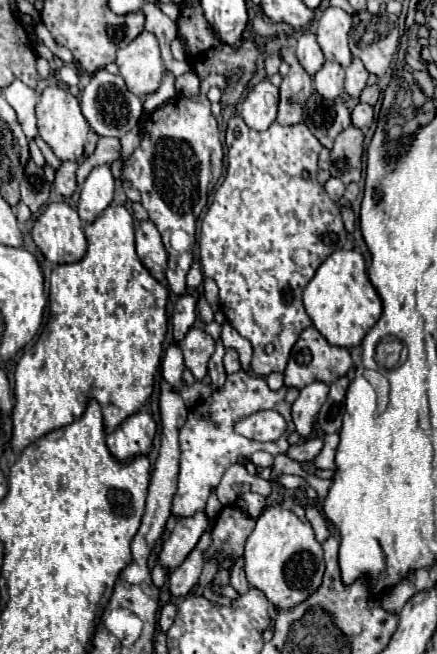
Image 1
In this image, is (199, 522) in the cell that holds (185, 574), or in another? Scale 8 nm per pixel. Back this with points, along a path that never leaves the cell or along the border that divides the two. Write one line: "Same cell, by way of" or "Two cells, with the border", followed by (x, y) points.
Two cells, with the border (168, 573), (182, 565), (186, 557), (194, 550), (202, 535), (209, 530)

